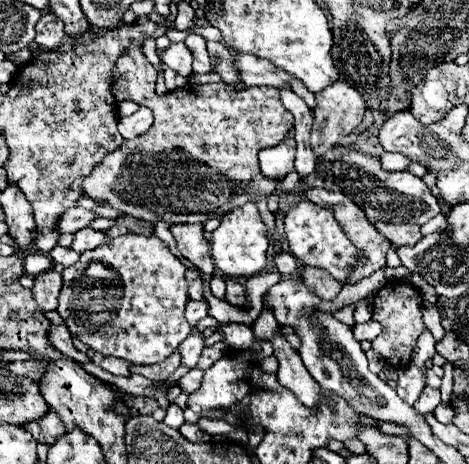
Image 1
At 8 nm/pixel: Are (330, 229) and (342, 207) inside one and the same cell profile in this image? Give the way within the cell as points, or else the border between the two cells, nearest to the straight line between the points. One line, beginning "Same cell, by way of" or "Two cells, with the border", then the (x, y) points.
Two cells, with the border (314, 203), (318, 204), (318, 206), (332, 209), (338, 224), (340, 224), (340, 228), (343, 228), (348, 240), (351, 240), (352, 244), (354, 244)

